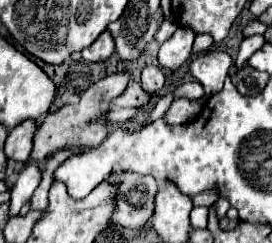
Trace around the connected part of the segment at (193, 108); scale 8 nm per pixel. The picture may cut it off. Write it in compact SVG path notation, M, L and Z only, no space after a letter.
M177 99L171 103L167 113L163 115L163 121L167 125L183 125L191 119L195 119L203 109L203 103L191 103L187 99Z

